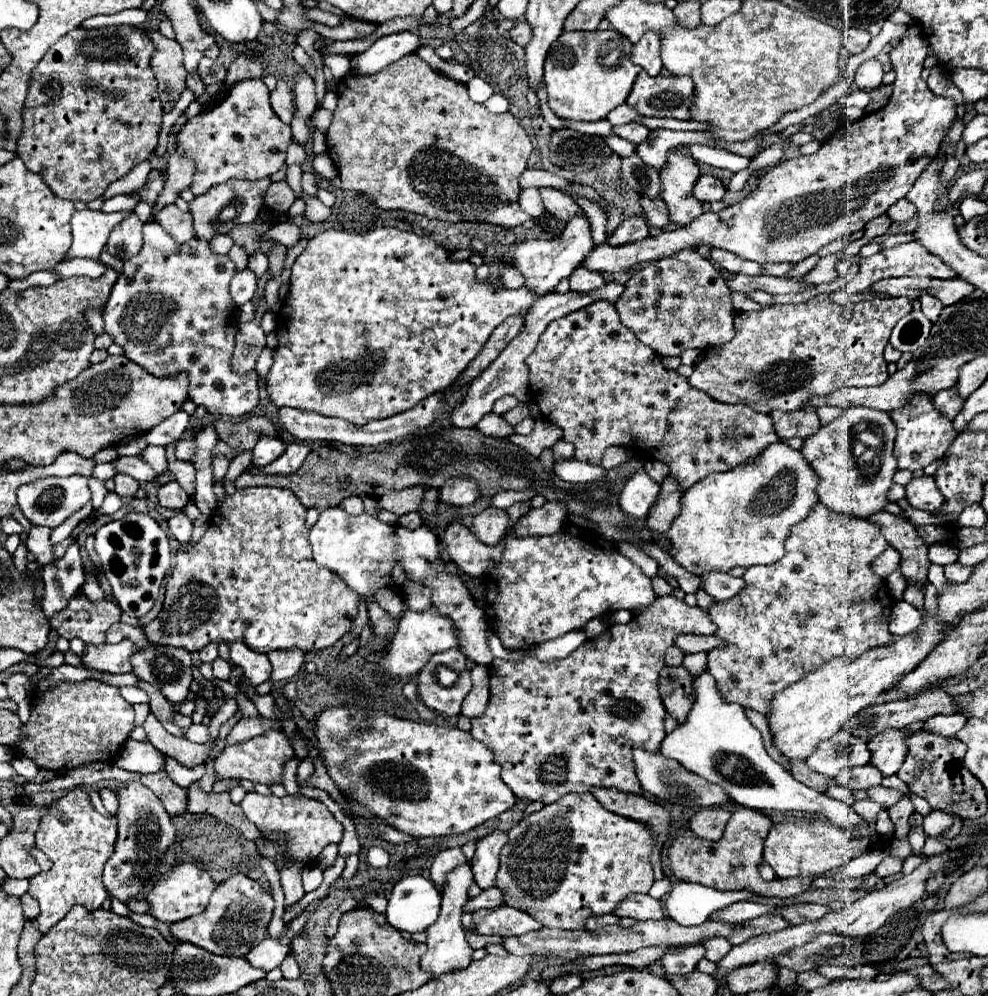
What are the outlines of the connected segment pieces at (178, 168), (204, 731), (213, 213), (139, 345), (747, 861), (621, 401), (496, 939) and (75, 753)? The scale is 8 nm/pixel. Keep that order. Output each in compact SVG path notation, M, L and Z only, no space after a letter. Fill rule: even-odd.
M174 152L164 172L164 190L156 198L156 208L160 210L168 204L174 204L176 198L182 194L182 190L192 184L192 174L194 174L194 162L190 158L180 158Z
M192 724L192 726L186 730L184 736L186 736L188 740L192 740L192 742L200 742L200 744L204 744L204 742L210 740L208 726L204 726L204 724Z
M232 178L230 182L218 184L218 186L214 186L214 190L208 190L206 194L196 196L194 202L190 204L190 214L194 216L196 238L200 238L200 240L210 240L214 234L228 234L236 224L254 222L254 218L258 216L258 212L264 208L264 196L266 196L266 190L268 190L270 184L272 184L270 178L262 178L262 180L254 180L254 182ZM234 202L240 202L238 216L236 216L234 220L230 220L230 222L218 222L218 216L220 216L222 208L226 208L228 204L234 204Z
M146 222L144 224L144 246L142 250L134 256L134 258L128 258L124 260L124 272L118 276L116 284L114 284L114 290L110 294L110 300L108 304L104 306L104 322L106 322L106 332L112 334L114 342L120 344L124 348L124 356L130 358L132 362L140 364L142 368L146 368L150 374L162 378L162 376L176 376L178 372L188 372L190 376L190 398L194 400L196 406L204 404L208 412L212 414L230 414L230 416L244 416L248 414L250 410L256 408L258 404L258 374L252 370L244 376L236 376L234 372L230 372L230 356L234 352L234 334L236 334L236 308L230 300L230 292L228 292L228 286L230 286L230 280L234 276L234 262L228 258L228 256L216 256L212 254L210 250L210 244L208 242L200 242L200 240L190 240L186 244L178 244L176 240L172 240L164 230L162 226L158 226L158 222Z
M740 808L732 812L732 818L726 826L726 832L720 842L708 842L698 838L692 830L680 830L672 848L670 848L670 866L676 878L686 882L698 882L712 886L716 890L752 890L762 896L790 898L810 888L812 878L776 878L764 882L758 874L758 864L762 862L762 842L772 826L772 820L760 810Z
M594 302L550 322L536 350L526 358L526 364L530 368L530 392L536 396L532 400L548 422L562 428L562 440L574 444L574 458L590 464L600 464L608 446L624 446L630 452L642 450L644 458L668 464L668 476L680 484L680 490L688 490L710 472L732 470L748 458L758 456L766 446L778 442L768 414L760 414L742 404L722 404L690 386L686 376L668 370L660 356L620 322L610 302Z
M465 927L463 929L470 946L474 950L483 949L488 944L501 944L502 942L502 938L499 936L479 935L468 931Z
M82 680L82 682L58 682L50 690L38 692L30 706L30 720L22 724L24 738L16 742L14 752L18 756L30 758L38 768L52 770L56 774L64 774L78 766L86 766L92 762L112 762L114 754L122 748L122 742L130 738L134 728L134 710L132 704L126 702L116 686L98 682L98 680Z

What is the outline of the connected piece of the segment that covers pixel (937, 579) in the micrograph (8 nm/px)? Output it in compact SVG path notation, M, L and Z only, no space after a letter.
M930 564L928 580L936 586L936 590L942 590L942 588L948 584L948 580L944 578L944 570L942 570L942 566L938 566L938 564Z

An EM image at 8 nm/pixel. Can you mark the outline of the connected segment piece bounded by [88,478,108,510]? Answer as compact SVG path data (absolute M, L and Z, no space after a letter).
M94 478L88 480L88 486L90 486L90 492L92 492L92 506L98 510L102 506L102 500L104 500L108 490L104 488L102 480L94 480Z

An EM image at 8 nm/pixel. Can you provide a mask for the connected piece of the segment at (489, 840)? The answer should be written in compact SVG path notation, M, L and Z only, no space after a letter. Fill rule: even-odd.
M492 830L484 838L476 840L476 854L470 860L470 866L474 880L478 882L480 888L494 886L494 878L498 874L500 850L504 844L506 844L506 832L502 830Z

